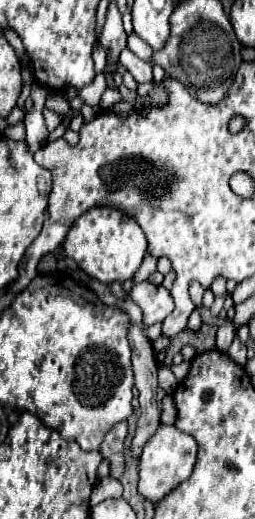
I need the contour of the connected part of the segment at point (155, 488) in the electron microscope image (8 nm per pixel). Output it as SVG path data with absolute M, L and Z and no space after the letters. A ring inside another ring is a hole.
M160 425L158 431L144 445L144 451L140 455L140 465L138 465L138 469L140 469L140 483L138 483L140 495L144 495L152 503L158 503L174 487L178 487L182 481L186 481L194 469L196 451L198 451L198 445L190 435L176 429L176 425Z

